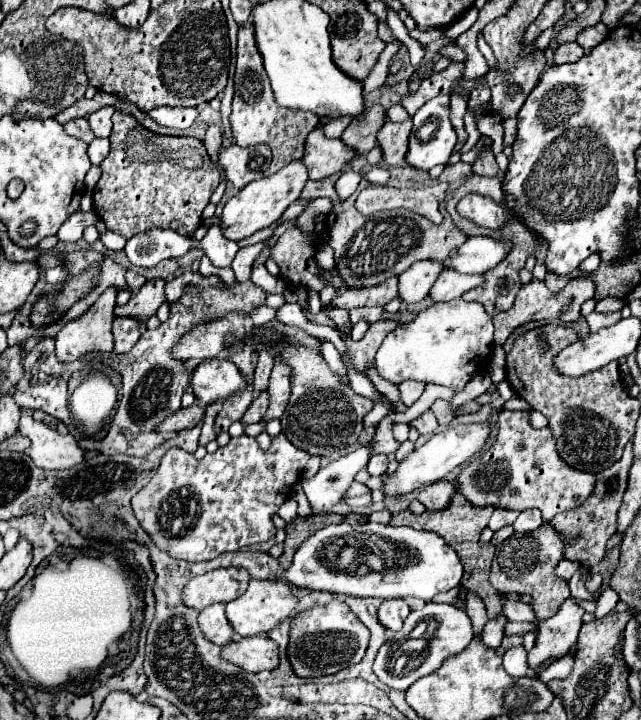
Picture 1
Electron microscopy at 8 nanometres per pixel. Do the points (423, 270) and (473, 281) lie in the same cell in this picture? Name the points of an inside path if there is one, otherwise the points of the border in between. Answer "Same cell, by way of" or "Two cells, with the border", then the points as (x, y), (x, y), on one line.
Two cells, with the border (428, 296), (428, 293), (430, 292), (432, 285), (434, 285), (436, 279), (440, 276), (440, 273), (442, 273), (442, 271), (444, 271), (445, 268)

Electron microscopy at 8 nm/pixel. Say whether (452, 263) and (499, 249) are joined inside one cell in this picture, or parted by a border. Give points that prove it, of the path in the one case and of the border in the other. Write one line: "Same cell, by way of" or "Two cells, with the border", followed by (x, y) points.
Same cell, by way of (475, 260)

